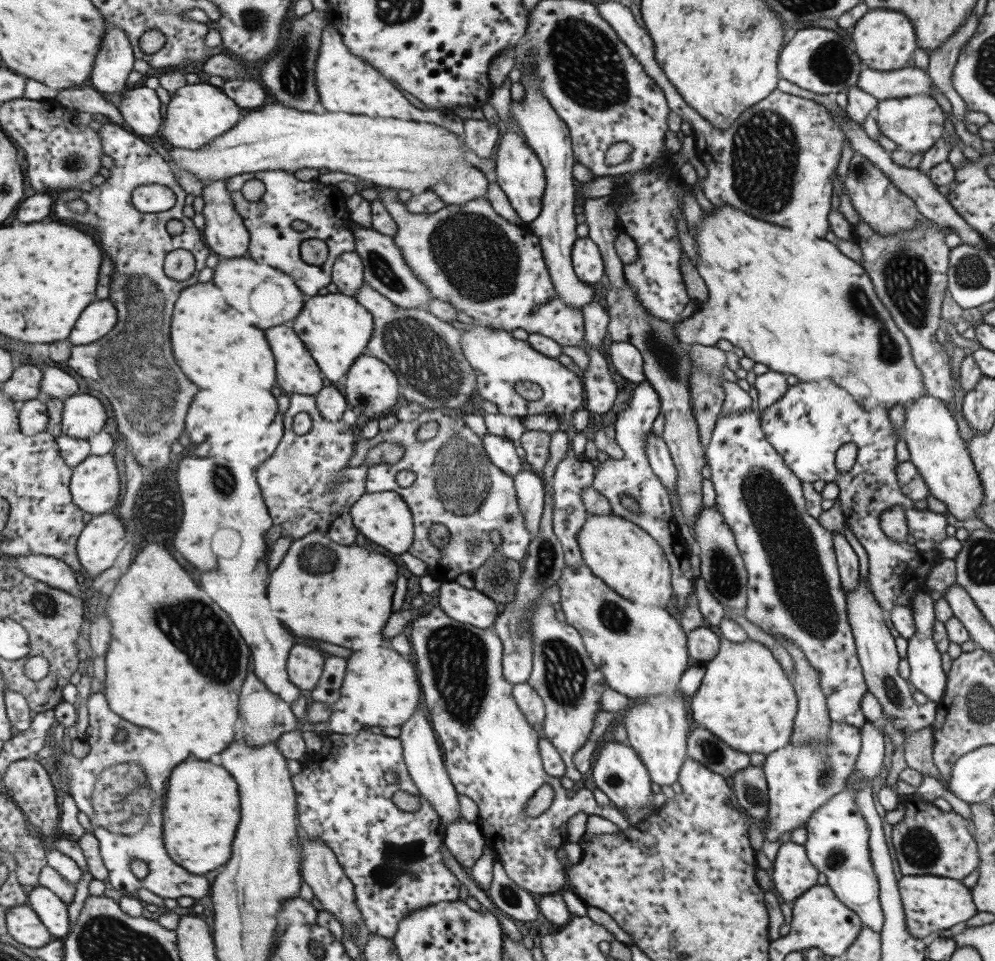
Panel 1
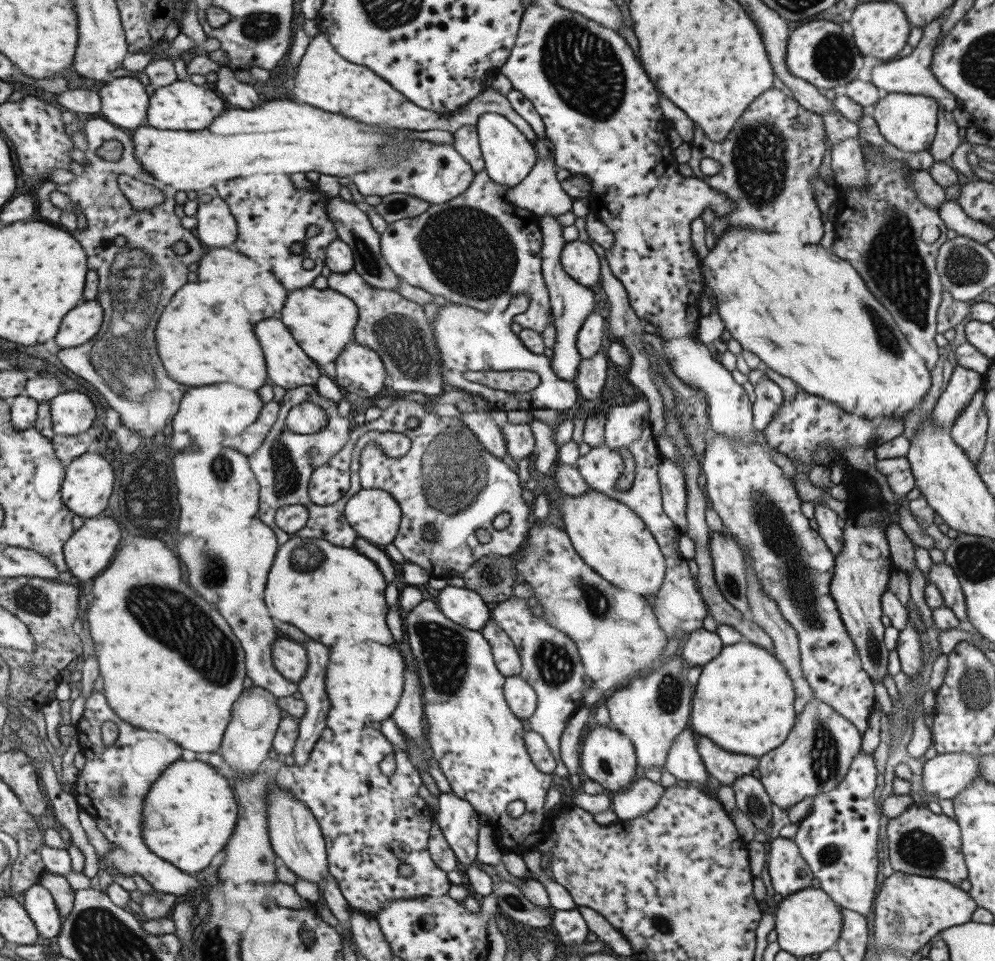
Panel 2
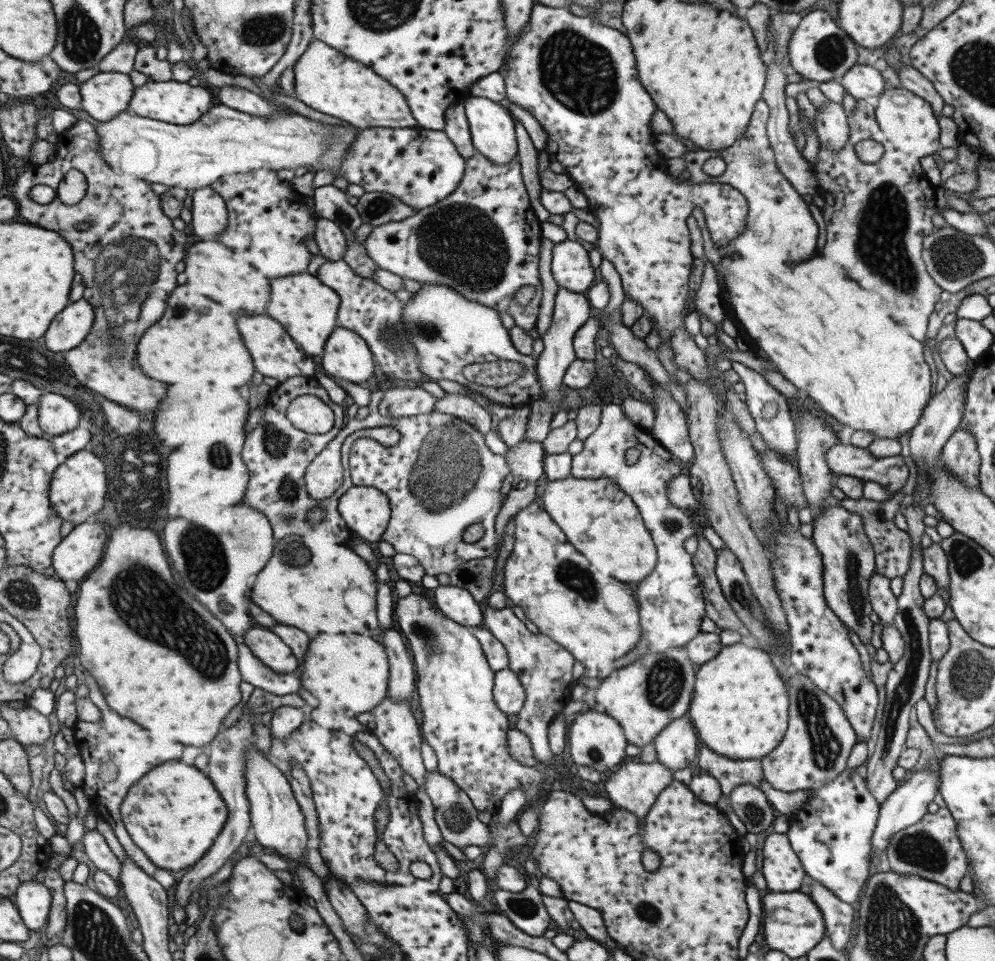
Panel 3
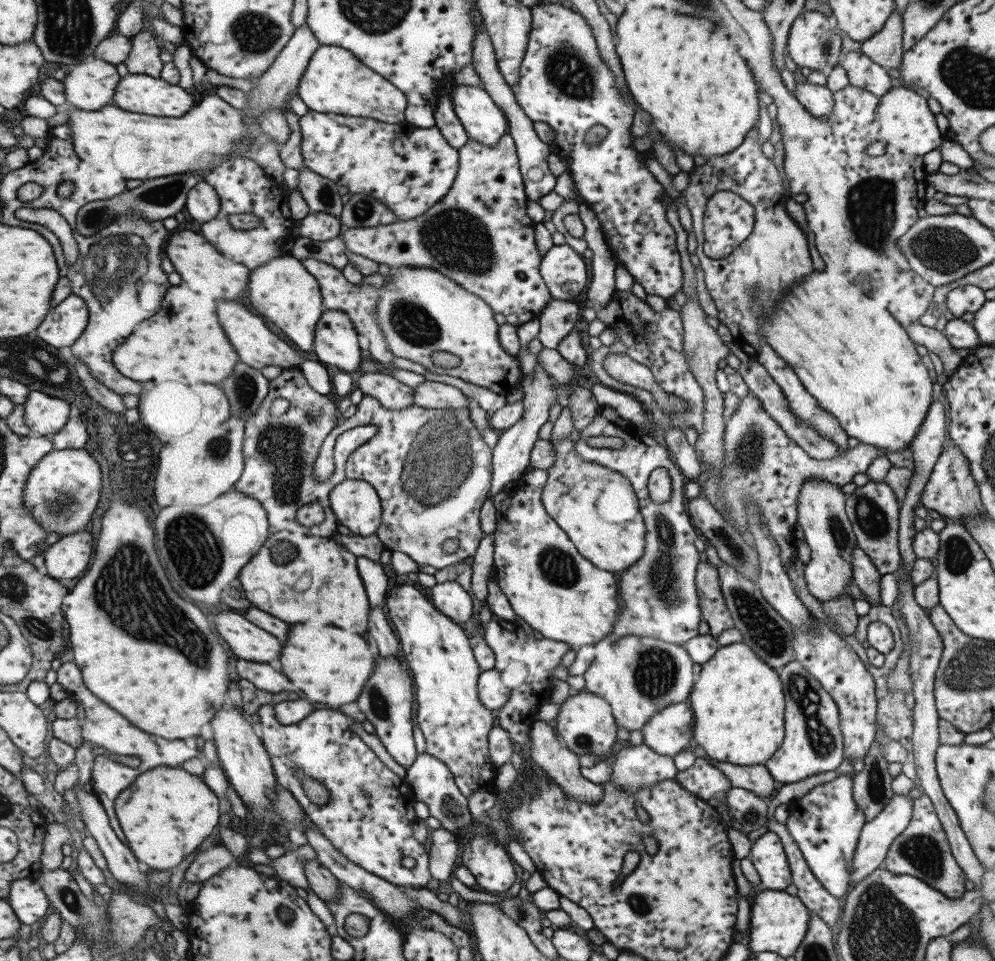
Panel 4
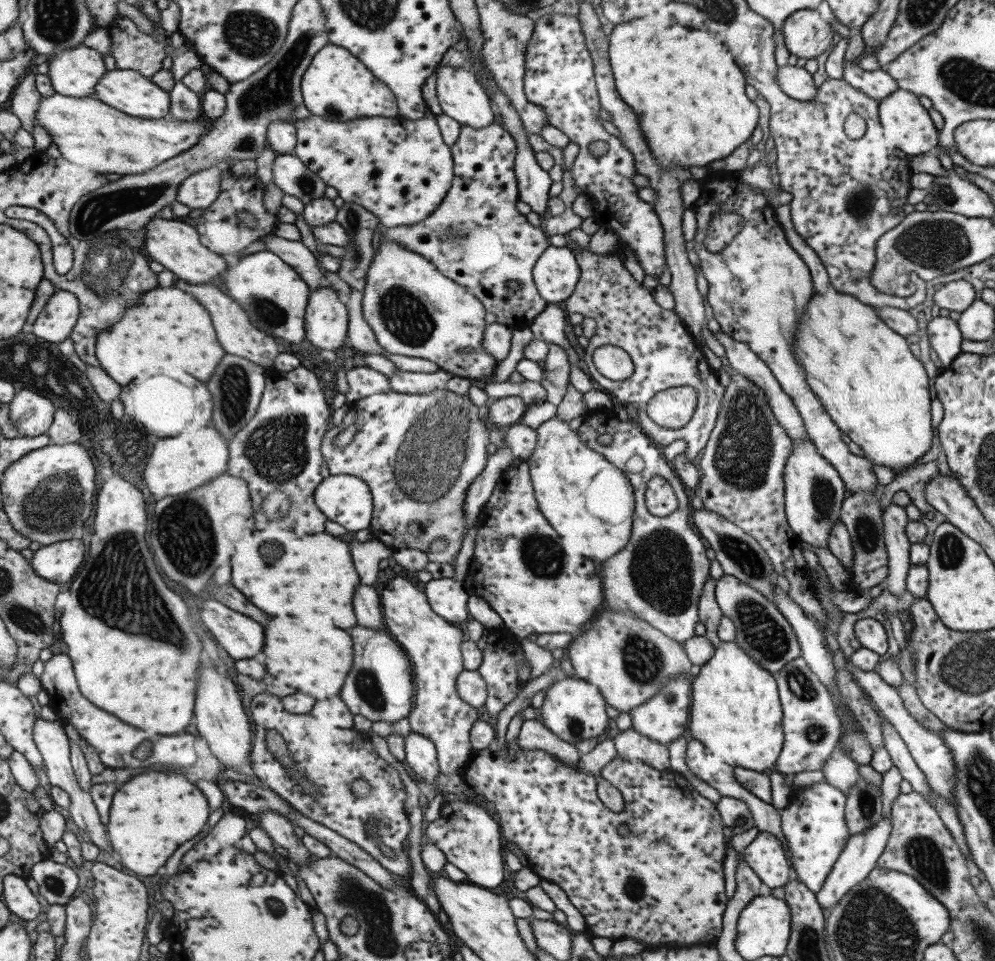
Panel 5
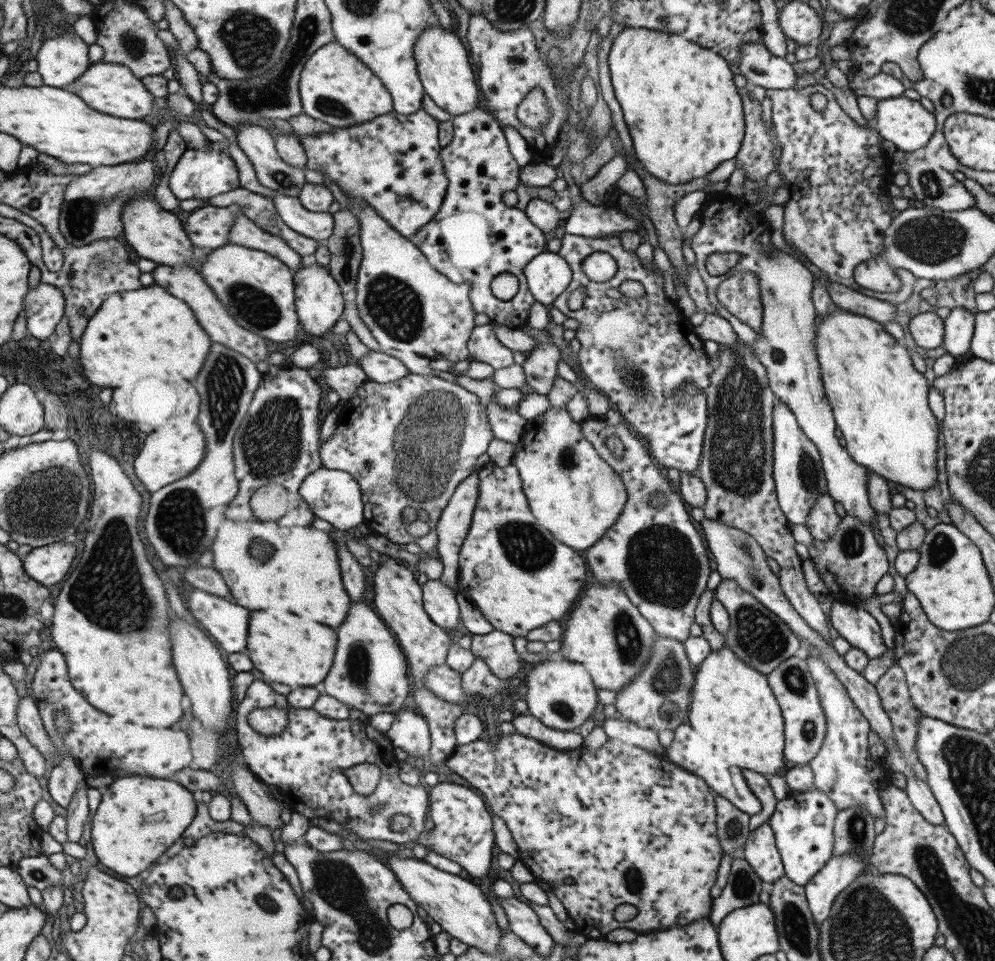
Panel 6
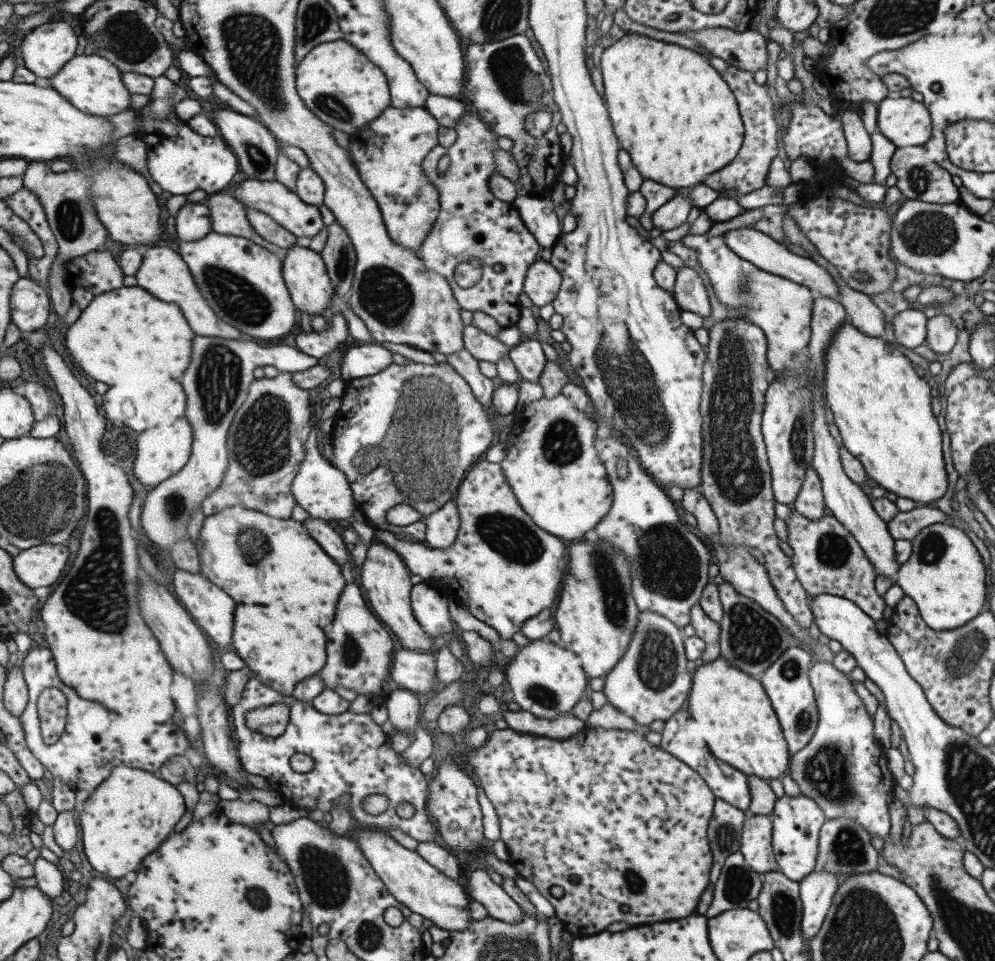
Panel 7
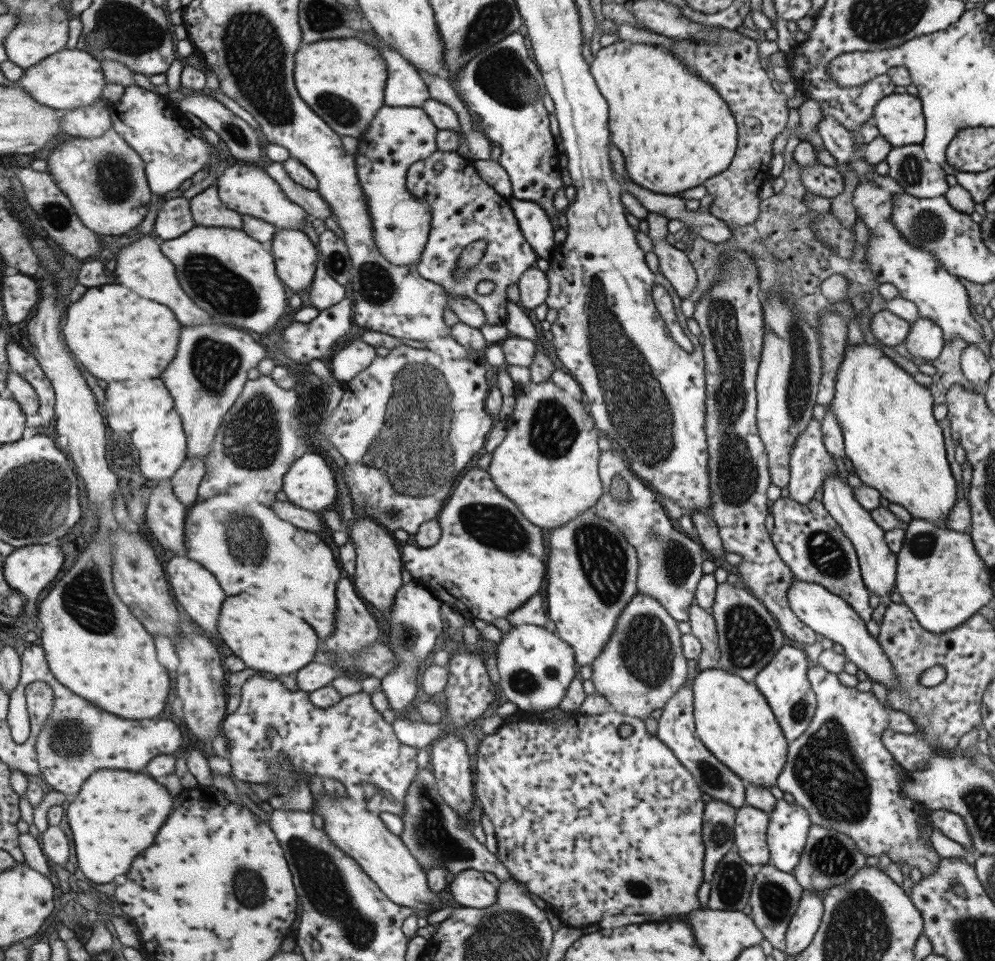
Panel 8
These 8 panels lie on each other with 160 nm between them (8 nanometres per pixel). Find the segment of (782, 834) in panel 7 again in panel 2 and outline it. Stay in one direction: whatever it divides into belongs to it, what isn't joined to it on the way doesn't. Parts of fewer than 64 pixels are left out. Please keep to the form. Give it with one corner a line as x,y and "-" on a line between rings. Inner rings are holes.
860,752
853,757
843,780
829,792
814,796
807,814
796,824
792,840
797,845
799,856
807,863
809,870
819,882
819,888
839,906
852,912
869,916
872,914
872,900
877,888
877,848
879,840
879,814
873,790
876,787
876,768
870,754

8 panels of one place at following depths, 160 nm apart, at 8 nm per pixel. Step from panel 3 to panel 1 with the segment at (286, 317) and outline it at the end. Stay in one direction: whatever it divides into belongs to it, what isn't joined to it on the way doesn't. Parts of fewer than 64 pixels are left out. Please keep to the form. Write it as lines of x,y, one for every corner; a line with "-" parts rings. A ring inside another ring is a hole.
341,292
317,294
307,296
300,315
293,320
291,326
296,329
301,340
304,340
306,348
312,352
327,382
342,387
352,364
367,352
373,336
373,315
356,297

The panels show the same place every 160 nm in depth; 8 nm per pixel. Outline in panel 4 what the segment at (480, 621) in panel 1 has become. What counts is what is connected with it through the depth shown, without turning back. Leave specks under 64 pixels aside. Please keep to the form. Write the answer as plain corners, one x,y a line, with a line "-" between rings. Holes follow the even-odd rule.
457,582
435,583
429,587
429,598
436,609
453,622
462,623
471,616
471,596

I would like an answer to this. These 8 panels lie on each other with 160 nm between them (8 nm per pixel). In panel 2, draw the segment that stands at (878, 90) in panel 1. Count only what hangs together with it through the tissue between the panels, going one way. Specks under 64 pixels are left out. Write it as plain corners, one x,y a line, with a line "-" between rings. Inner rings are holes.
948,9
941,16
937,16
933,22
929,22
925,28
923,28
921,38
914,46
911,53
907,56
901,57
897,62
888,61
879,63
871,68
869,72
869,82
879,89
882,94
891,92
899,92
899,94
917,94
917,96
927,96
933,98
937,103
941,103
941,106
946,111
952,111
958,107
958,101
945,89
934,80
931,71
929,70
930,58
932,55
932,48
937,42
937,38
941,33
941,22
947,17

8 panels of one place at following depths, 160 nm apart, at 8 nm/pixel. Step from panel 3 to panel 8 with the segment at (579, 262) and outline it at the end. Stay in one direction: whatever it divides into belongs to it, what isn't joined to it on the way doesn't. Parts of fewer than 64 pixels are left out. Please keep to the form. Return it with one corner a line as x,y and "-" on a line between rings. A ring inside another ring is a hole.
536,266
529,267
521,273
516,282
518,302
521,307
534,309
543,304
548,295
548,282
545,272

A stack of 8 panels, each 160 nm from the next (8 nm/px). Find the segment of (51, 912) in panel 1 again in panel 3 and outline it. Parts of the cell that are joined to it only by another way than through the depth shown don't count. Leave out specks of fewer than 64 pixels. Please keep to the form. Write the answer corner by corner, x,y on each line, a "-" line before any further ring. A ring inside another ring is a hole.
27,881
20,884
15,894
17,908
25,925
35,931
49,924
53,893
44,882

